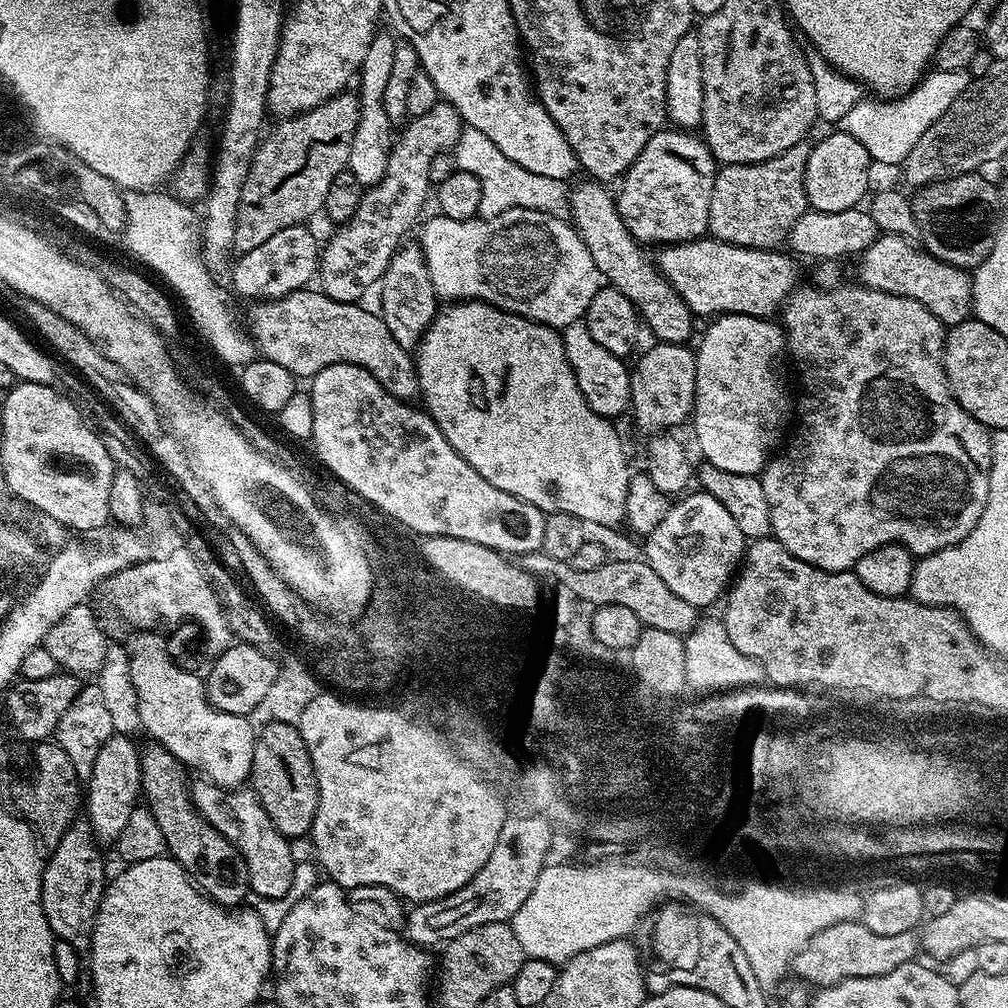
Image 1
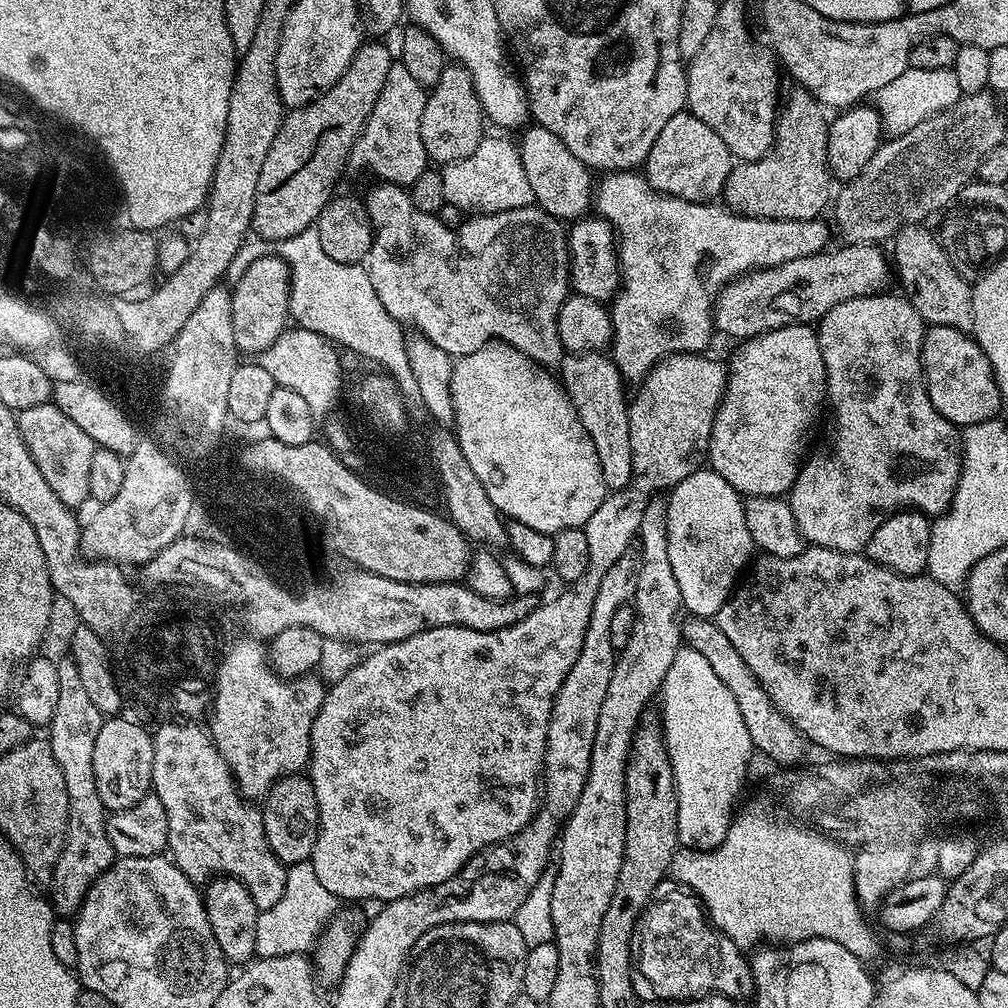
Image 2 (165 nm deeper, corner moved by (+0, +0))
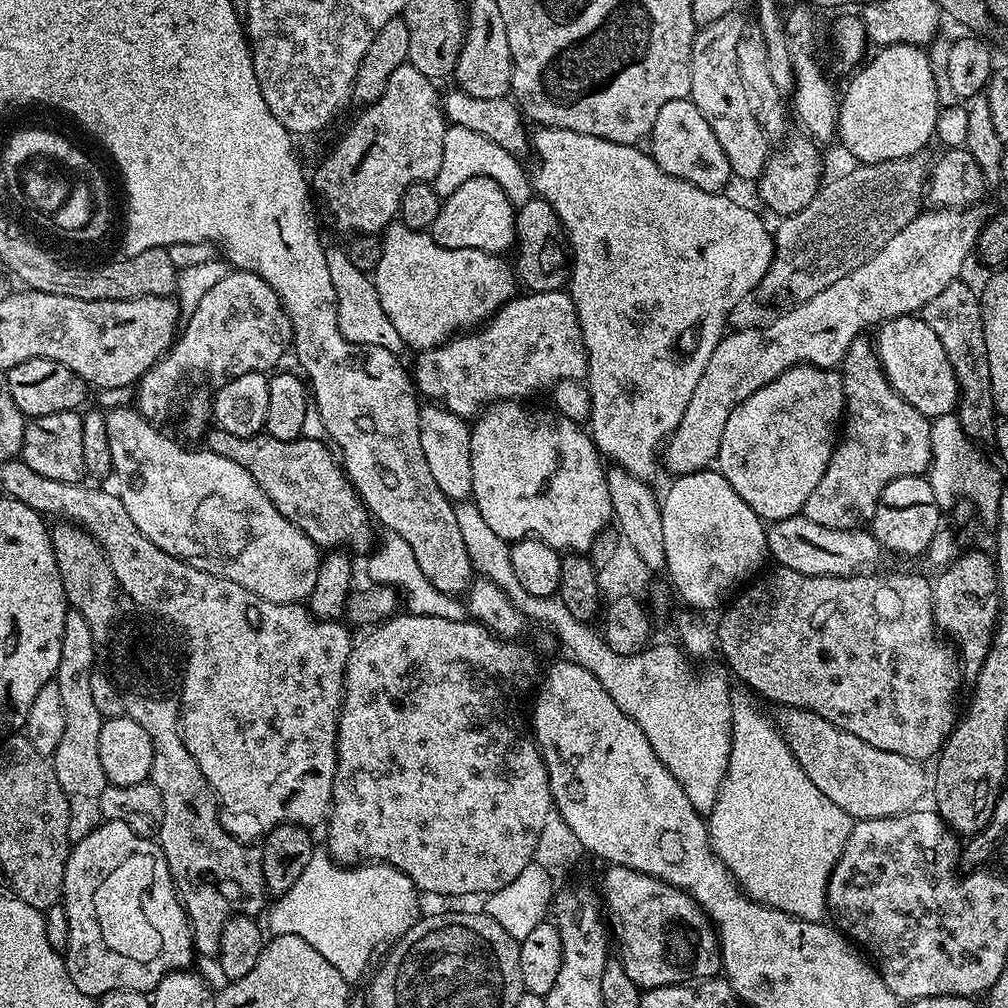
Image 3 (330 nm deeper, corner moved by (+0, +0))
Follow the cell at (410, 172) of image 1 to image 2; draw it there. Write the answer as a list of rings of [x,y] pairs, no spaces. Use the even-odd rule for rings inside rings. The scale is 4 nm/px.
[[[449,63],[442,70],[436,87],[428,92],[426,110],[422,110],[422,146],[429,161],[436,163],[437,160],[436,164],[443,166],[474,154],[486,138],[484,124],[486,117],[470,74],[460,64]]]

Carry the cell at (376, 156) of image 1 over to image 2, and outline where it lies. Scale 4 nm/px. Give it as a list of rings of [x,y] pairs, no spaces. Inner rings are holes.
[[[376,182],[373,185],[373,188],[368,192],[368,196],[366,195],[368,213],[372,223],[372,245],[368,251],[366,267],[370,280],[374,284],[375,293],[378,294],[379,301],[382,302],[383,306],[386,306],[386,310],[390,312],[400,325],[408,328],[409,326],[412,327],[412,330],[427,338],[434,346],[438,346],[438,350],[446,350],[446,354],[453,358],[474,354],[474,350],[478,350],[484,344],[490,343],[491,340],[501,340],[510,346],[514,346],[514,350],[522,350],[522,354],[529,356],[540,367],[549,370],[559,369],[566,353],[558,334],[558,314],[560,307],[563,306],[570,295],[568,241],[561,221],[553,218],[549,212],[543,212],[538,206],[515,208],[505,212],[473,215],[471,217],[473,220],[465,219],[459,225],[459,236],[455,227],[443,224],[440,221],[439,215],[423,213],[422,210],[418,210],[418,207],[414,206],[409,193],[401,185],[385,184],[383,182]]]

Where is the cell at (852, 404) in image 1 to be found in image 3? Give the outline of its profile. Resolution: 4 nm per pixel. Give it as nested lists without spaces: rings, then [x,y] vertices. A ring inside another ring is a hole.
[[[857,336],[844,355],[839,369],[844,383],[842,435],[826,466],[826,474],[822,474],[818,486],[806,498],[802,513],[810,522],[839,532],[863,529],[871,521],[878,498],[890,481],[903,476],[923,476],[932,463],[932,420],[914,410],[906,398],[892,389],[876,357],[873,341],[866,337]]]

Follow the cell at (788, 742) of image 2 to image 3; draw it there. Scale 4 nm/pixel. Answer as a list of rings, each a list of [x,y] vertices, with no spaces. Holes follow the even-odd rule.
[[[780,706],[775,711],[775,723],[798,766],[802,766],[810,782],[814,782],[834,806],[842,806],[853,821],[901,816],[919,805],[916,803],[924,792],[926,796],[924,772],[920,769],[923,767],[917,761],[902,758],[902,754],[890,754],[890,750],[878,750],[878,746],[870,746],[870,742],[838,730],[834,722],[826,722],[826,718],[810,710]]]

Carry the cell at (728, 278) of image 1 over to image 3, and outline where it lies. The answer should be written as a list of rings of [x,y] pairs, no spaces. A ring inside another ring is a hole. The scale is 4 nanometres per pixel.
[[[533,198],[517,207],[514,271],[517,281],[523,287],[525,284],[528,292],[559,292],[567,285],[570,256],[565,240],[564,227],[550,202]]]

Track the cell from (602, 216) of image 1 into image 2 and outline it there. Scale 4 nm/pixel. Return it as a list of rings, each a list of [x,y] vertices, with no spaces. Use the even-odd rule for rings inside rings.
[[[528,126],[519,136],[522,170],[526,170],[526,182],[530,182],[530,190],[534,190],[538,207],[561,222],[581,219],[594,200],[593,173],[578,158],[574,158],[570,150],[566,150],[558,134],[550,134],[550,130],[539,126]]]

